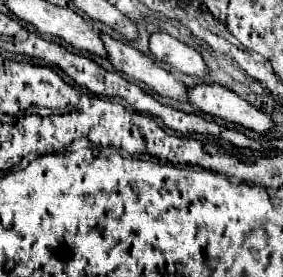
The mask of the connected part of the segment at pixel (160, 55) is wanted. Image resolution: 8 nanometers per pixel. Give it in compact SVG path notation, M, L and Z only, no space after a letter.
M156 31L150 35L150 53L158 61L170 65L180 73L186 73L192 77L204 77L208 73L202 55L168 33Z

